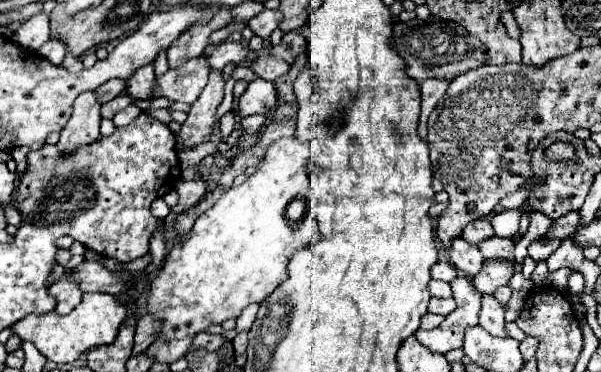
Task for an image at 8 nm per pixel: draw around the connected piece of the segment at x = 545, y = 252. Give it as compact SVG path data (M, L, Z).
M542 237L542 239L536 239L536 241L532 241L528 245L528 253L530 253L532 259L540 261L540 259L550 257L560 247L561 243L562 241L559 239L546 239L546 237Z

